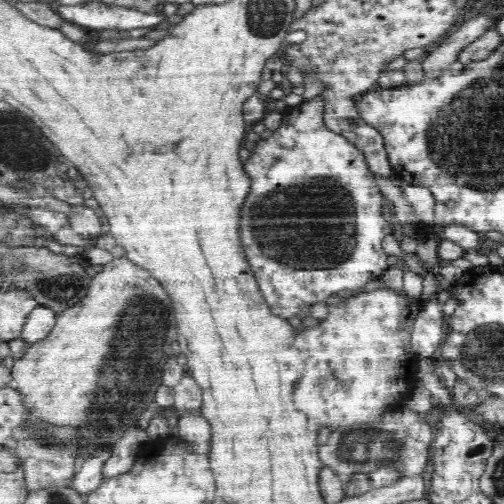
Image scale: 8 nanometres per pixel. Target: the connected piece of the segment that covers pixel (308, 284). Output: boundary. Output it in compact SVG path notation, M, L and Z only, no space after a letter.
M316 96L308 102L303 102L295 108L285 107L282 111L282 124L274 133L266 134L255 144L250 157L243 162L243 169L250 177L250 192L244 199L239 216L240 240L246 255L251 271L255 274L259 289L264 300L271 308L271 313L276 316L288 319L293 316L302 316L307 312L307 308L314 303L324 302L326 298L340 292L340 290L352 290L358 292L362 290L367 282L376 280L389 267L388 256L382 248L384 237L394 231L394 227L389 225L382 217L382 193L376 186L374 174L369 169L364 155L346 138L331 132L323 122L324 99Z

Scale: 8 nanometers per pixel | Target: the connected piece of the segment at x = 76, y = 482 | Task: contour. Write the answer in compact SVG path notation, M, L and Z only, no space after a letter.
M108 448L106 452L100 450L96 456L92 454L92 458L78 465L78 471L72 477L71 486L76 492L86 495L92 490L96 490L100 486L100 482L104 480L103 470L104 464L111 458L112 448Z

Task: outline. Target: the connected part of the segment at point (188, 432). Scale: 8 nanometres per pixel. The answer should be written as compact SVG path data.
M183 413L179 415L179 437L188 443L188 447L196 453L208 450L211 426L202 413Z

